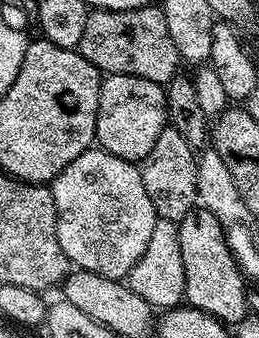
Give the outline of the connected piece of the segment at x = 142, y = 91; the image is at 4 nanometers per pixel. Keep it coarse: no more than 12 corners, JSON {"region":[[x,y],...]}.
{"region":[[100,83],[96,141],[133,163],[166,128],[166,89]]}

